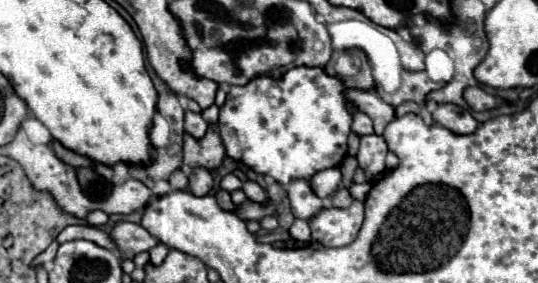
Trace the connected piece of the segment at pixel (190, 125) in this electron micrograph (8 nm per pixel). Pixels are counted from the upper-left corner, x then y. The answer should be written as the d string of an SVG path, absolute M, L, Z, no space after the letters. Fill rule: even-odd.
M186 110L186 116L184 116L184 128L188 134L196 136L196 138L202 138L204 132L206 132L206 120L202 118L202 114L196 114L196 112L190 112Z

